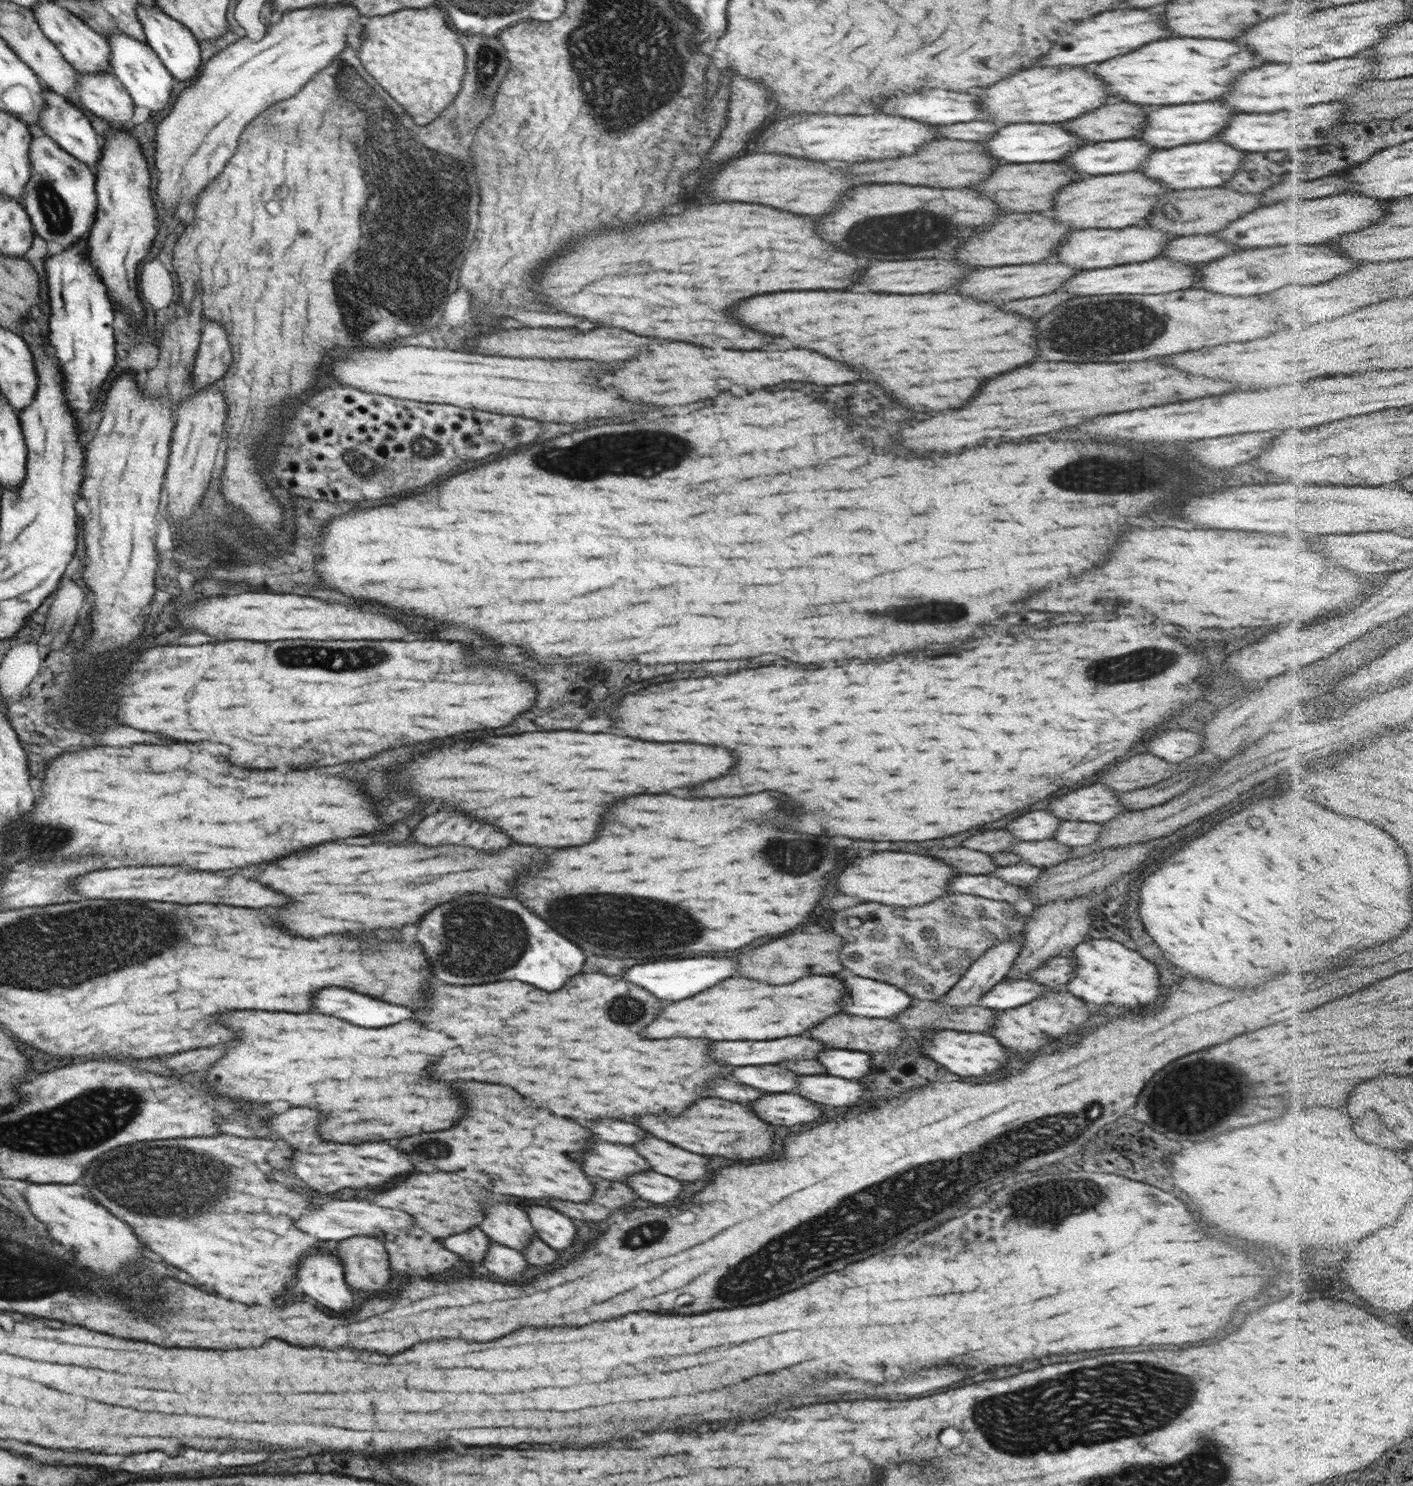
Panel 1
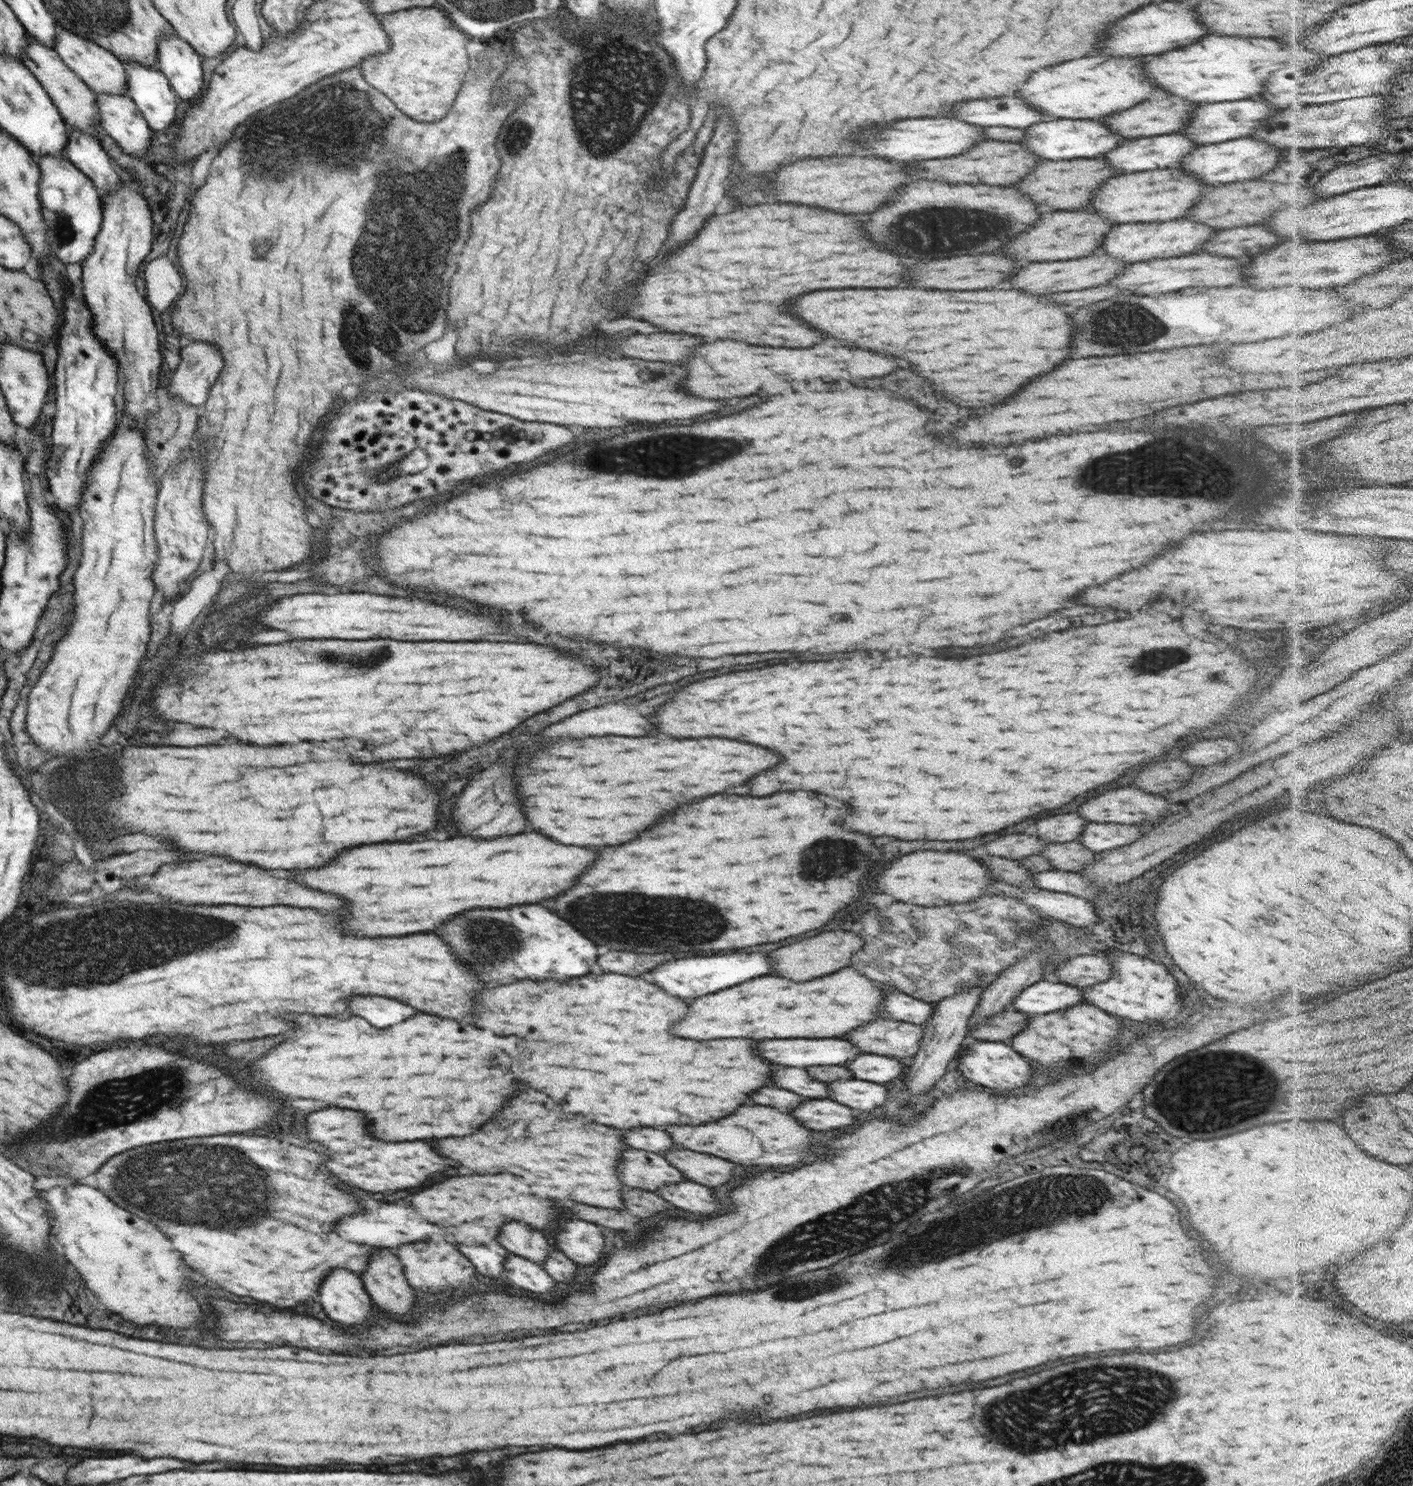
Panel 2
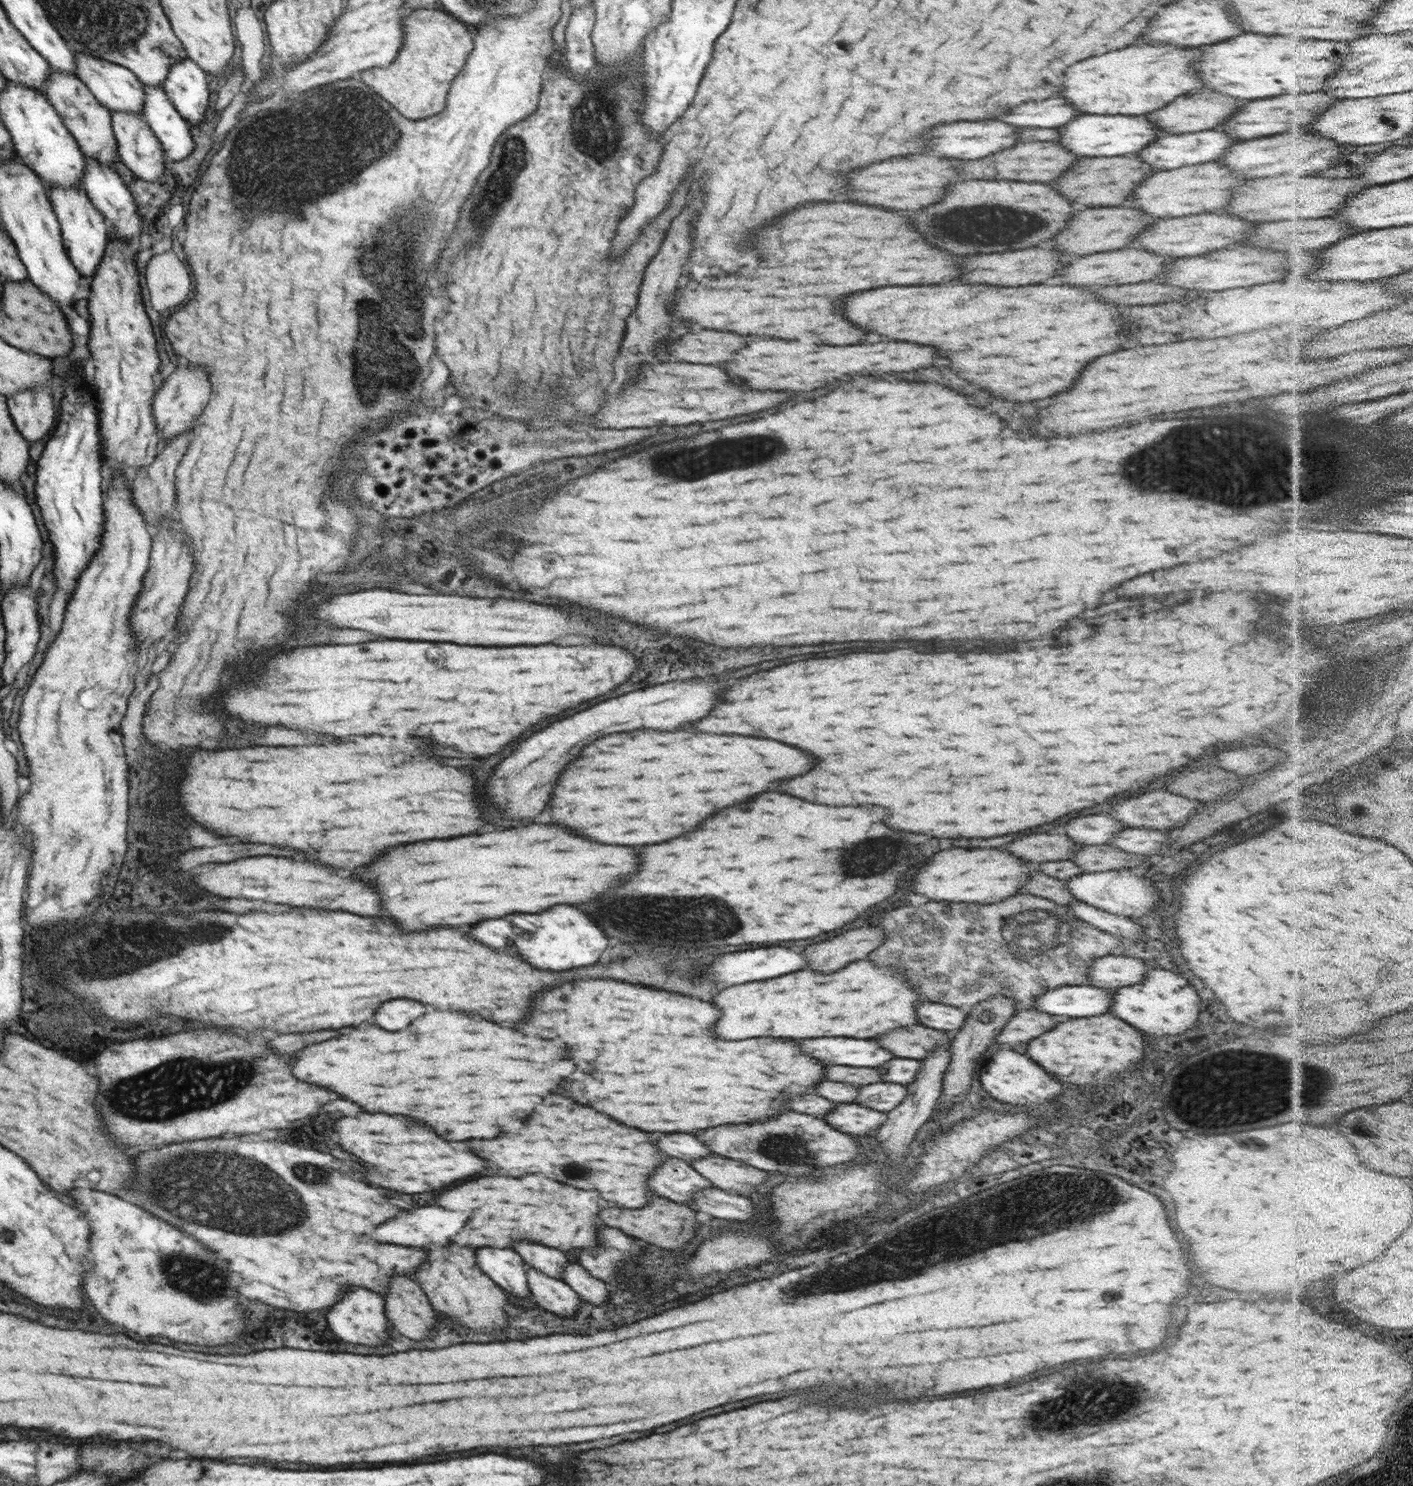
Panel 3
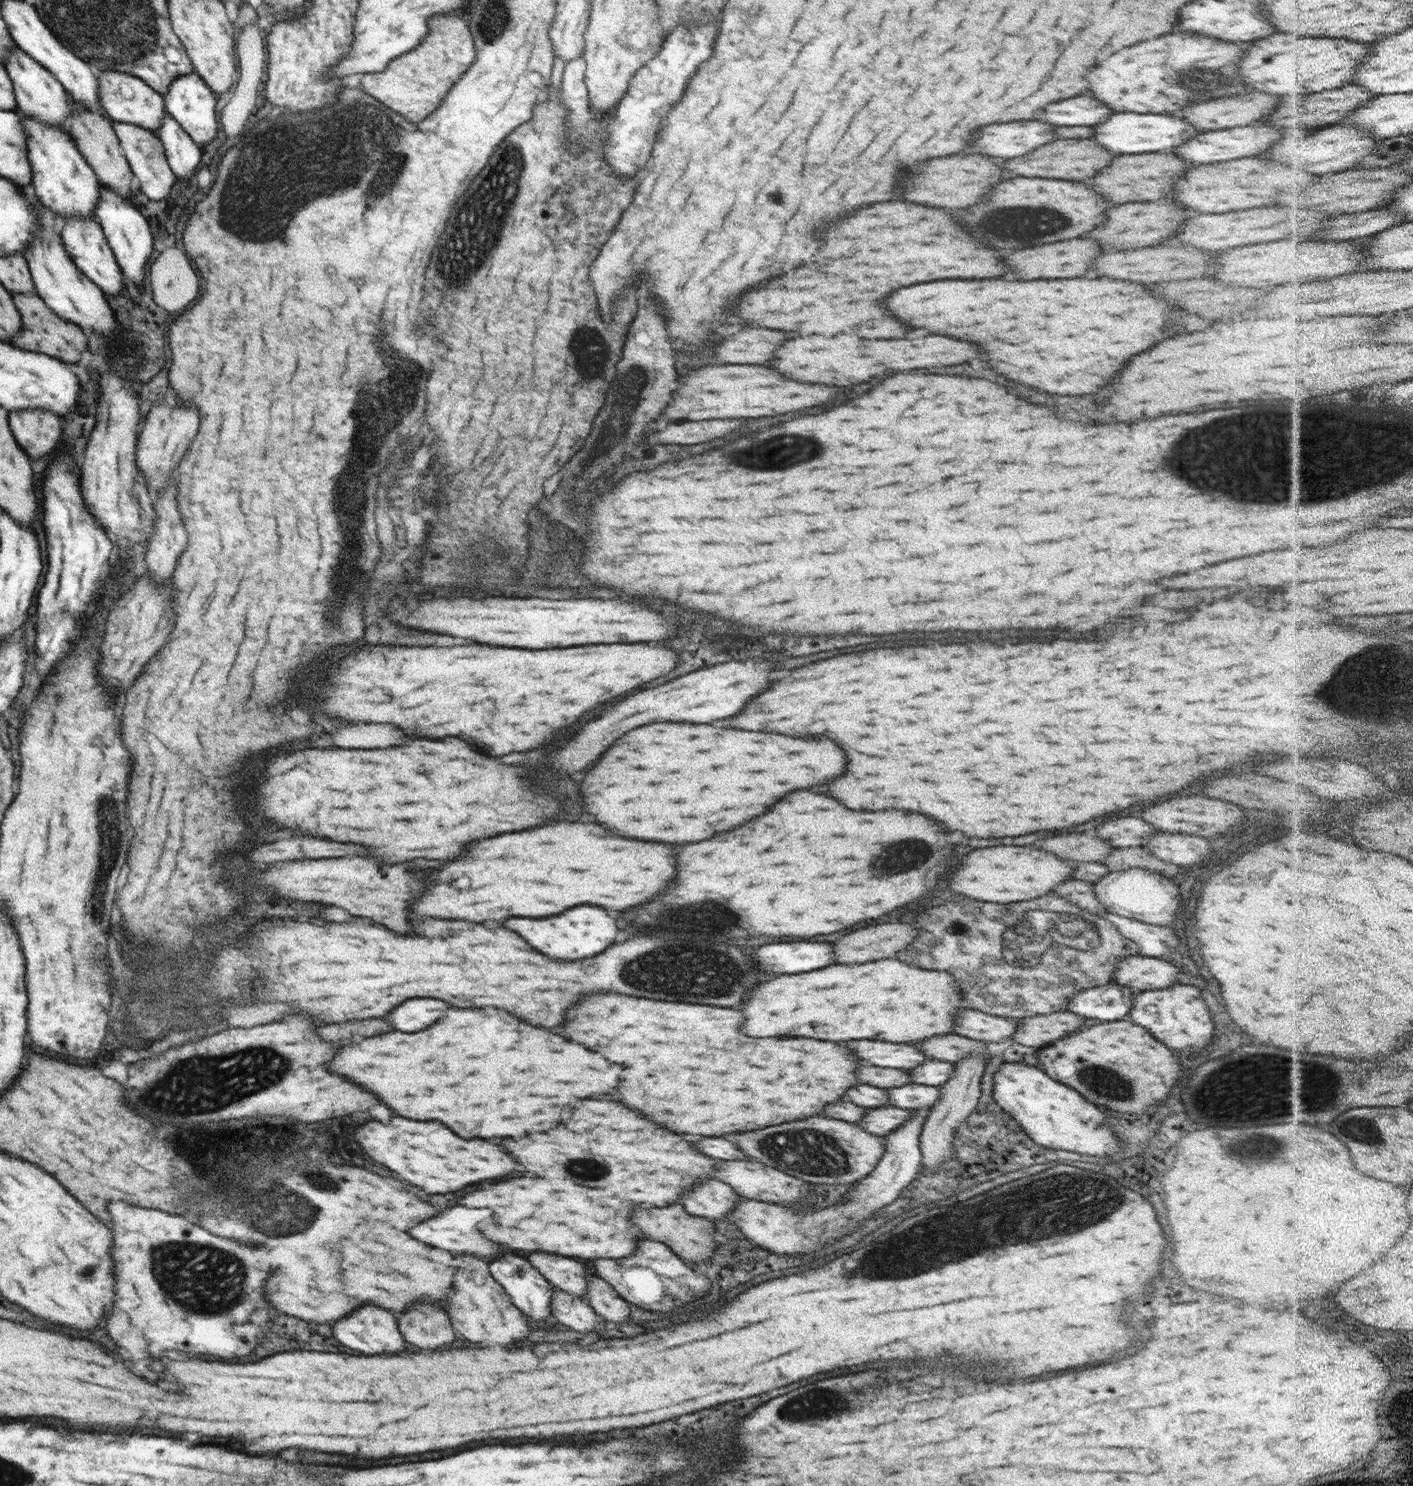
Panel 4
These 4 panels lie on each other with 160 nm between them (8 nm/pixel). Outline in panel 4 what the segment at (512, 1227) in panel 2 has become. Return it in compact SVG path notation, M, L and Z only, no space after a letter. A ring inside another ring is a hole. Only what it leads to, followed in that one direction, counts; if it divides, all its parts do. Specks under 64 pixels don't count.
M532 1252L528 1256L530 1264L554 1287L568 1291L570 1294L586 1299L585 1290L587 1287L586 1268L584 1264L564 1258L564 1256L554 1256L554 1254L542 1254L542 1252Z

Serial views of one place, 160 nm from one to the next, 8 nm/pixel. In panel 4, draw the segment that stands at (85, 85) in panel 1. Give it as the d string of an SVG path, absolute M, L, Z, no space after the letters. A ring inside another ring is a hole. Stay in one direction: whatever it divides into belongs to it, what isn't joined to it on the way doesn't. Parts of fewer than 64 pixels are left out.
M113 121L113 129L119 138L124 156L134 173L138 188L150 200L164 200L170 196L171 188L176 182L177 176L169 167L165 157L163 142L151 130L128 123Z

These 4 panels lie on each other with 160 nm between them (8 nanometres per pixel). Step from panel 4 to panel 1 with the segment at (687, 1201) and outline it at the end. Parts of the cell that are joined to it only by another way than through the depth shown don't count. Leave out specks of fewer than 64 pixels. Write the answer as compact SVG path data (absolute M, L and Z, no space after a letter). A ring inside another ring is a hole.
M590 1142L584 1154L582 1170L588 1176L624 1182L628 1174L650 1170L650 1166L646 1166L646 1160L638 1156L636 1150L632 1150L630 1146L610 1142Z

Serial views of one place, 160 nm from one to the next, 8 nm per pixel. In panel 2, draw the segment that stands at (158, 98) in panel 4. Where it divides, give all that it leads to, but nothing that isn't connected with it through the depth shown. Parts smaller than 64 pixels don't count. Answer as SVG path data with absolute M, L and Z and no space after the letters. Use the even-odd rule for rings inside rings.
M56 24L57 33L55 36L55 45L53 49L60 56L60 59L66 63L96 94L127 94L127 74L124 70L123 62L120 62L114 54L111 54L99 44L84 38L78 33L72 32Z

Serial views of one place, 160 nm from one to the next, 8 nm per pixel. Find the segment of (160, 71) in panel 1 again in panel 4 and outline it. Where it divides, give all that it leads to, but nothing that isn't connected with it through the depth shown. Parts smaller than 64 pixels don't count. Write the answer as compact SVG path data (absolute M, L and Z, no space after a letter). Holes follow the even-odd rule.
M167 113L157 128L156 136L163 142L165 157L172 172L177 177L190 178L200 164L202 147Z

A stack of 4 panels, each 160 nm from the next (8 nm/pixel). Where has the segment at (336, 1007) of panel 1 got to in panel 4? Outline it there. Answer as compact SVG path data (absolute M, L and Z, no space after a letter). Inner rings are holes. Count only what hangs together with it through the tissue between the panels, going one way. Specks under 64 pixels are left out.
M410 998L396 1006L386 1020L402 1032L418 1032L434 1024L450 1006L432 998Z

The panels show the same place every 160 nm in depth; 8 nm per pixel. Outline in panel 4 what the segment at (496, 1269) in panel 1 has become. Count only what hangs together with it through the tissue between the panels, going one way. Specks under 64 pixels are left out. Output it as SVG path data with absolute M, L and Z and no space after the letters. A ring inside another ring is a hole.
M558 1287L553 1288L550 1308L555 1320L578 1332L598 1330L598 1318L602 1318L584 1299Z

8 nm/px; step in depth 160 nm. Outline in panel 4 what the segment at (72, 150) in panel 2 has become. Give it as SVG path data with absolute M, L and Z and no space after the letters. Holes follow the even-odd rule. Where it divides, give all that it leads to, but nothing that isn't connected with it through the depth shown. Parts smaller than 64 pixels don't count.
M101 184L100 198L93 210L93 218L101 224L118 266L130 282L140 285L144 280L144 268L152 254L152 235L146 217L128 200Z

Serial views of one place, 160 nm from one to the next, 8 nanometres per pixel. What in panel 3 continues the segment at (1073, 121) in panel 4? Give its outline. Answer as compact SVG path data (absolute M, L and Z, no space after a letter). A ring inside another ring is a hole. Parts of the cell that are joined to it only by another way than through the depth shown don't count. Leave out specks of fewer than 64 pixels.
M1050 98L1040 102L1024 102L998 116L1000 122L1024 128L1058 128L1081 115L1070 108L1071 104L1062 98Z

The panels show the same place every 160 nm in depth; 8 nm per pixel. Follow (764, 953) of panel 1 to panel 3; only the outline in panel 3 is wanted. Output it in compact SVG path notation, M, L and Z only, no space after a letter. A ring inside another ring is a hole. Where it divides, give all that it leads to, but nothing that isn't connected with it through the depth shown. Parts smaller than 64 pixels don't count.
M856 928L834 936L814 946L802 948L808 966L814 972L836 972L842 966L866 958L872 950L882 944L882 930L880 928Z

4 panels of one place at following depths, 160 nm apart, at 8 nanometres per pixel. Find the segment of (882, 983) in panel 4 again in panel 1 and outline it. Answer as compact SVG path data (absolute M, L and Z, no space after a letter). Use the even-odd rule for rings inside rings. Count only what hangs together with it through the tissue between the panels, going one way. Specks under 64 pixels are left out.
M808 976L802 980L796 980L788 986L766 986L756 980L746 978L726 978L718 982L718 986L712 986L704 990L702 994L696 994L694 998L686 998L680 1002L672 1002L650 1022L650 1026L644 1028L644 1038L710 1038L710 1040L774 1040L784 1036L798 1036L804 1030L816 1026L822 1022L822 1018L840 1012L836 1008L838 1000L842 996L842 982L828 976Z

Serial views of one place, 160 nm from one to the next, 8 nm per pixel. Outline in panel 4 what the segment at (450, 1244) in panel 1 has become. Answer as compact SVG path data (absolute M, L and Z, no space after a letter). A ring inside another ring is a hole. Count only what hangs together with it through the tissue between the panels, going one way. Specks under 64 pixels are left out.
M510 1254L502 1256L490 1262L490 1274L524 1314L538 1322L555 1320L550 1308L554 1286L528 1260Z

